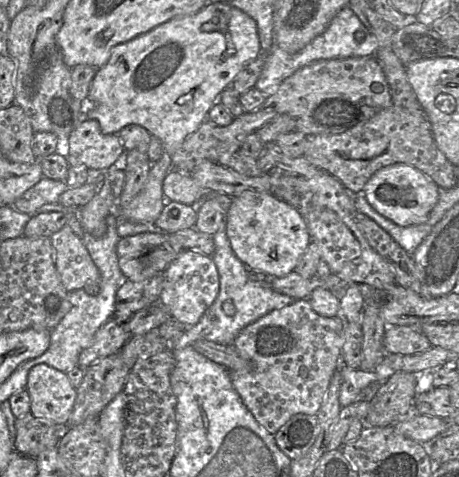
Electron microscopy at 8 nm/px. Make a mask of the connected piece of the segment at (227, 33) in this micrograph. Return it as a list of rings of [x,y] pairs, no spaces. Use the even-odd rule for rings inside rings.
[[[209,1],[201,10],[192,15],[175,17],[144,34],[114,46],[108,62],[98,69],[91,83],[88,97],[82,101],[85,104],[84,117],[97,120],[104,134],[118,134],[127,125],[140,125],[146,128],[153,137],[158,138],[162,142],[165,153],[171,157],[183,144],[184,140],[208,119],[210,109],[215,103],[217,104],[219,102],[217,100],[222,92],[231,85],[237,74],[260,54],[261,44],[256,21],[247,13],[233,6],[230,2]]]

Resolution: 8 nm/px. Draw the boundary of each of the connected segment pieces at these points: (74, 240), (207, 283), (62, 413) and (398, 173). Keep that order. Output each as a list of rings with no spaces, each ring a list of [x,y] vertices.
[[[66,224],[50,237],[61,283],[70,293],[100,283],[101,274],[82,239]]]
[[[182,250],[164,271],[159,301],[174,320],[185,327],[192,327],[215,301],[219,288],[219,274],[213,259],[199,251]]]
[[[47,364],[34,366],[28,375],[26,389],[30,394],[31,413],[56,425],[67,425],[77,398],[77,389],[71,384],[67,373]]]
[[[395,163],[376,171],[364,186],[365,198],[379,214],[399,226],[410,226],[427,221],[439,198],[440,187],[422,171],[404,164]]]

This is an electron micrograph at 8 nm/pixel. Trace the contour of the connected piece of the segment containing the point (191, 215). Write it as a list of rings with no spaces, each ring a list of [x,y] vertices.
[[[166,200],[154,227],[161,232],[173,234],[179,230],[195,227],[197,205]]]

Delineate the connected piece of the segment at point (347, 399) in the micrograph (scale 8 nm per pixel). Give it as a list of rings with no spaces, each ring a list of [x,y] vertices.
[[[344,364],[339,366],[339,372],[342,378],[339,392],[342,407],[364,400],[364,389],[368,385],[383,383],[390,376],[390,371],[385,371],[382,367],[375,371],[363,371]]]

